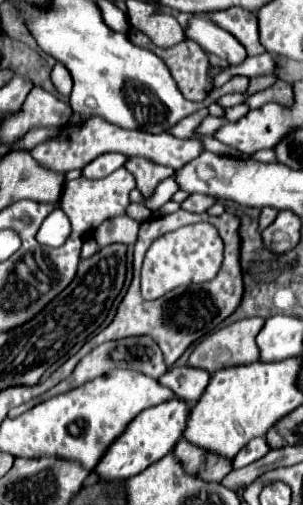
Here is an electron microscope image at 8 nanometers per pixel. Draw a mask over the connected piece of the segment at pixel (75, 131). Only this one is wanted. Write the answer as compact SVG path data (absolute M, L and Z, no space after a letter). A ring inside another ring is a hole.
M89 117L81 123L67 123L55 137L49 137L47 141L39 143L37 147L31 149L31 157L45 169L55 171L55 173L67 173L71 169L83 169L87 163L97 159L103 153L123 153L123 155L139 155L147 157L149 161L155 161L159 165L167 165L173 169L179 169L181 165L189 163L197 153L201 153L203 147L199 141L185 141L177 139L171 133L161 133L161 135L151 135L151 133L141 133L141 131L129 131L121 129L119 125L113 125L105 121L103 117Z

